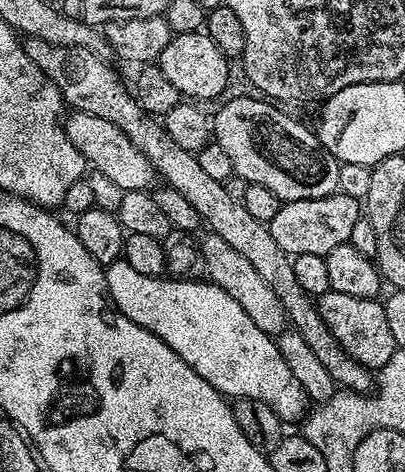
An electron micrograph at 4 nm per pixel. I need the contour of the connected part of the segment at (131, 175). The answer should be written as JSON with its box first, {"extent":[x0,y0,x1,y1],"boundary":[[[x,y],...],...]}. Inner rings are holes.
{"extent":[63,110,155,191],"boundary":[[[70,110],[63,126],[67,137],[71,137],[71,145],[83,153],[86,164],[91,165],[93,171],[103,173],[103,177],[115,181],[121,191],[149,191],[154,186],[155,172],[151,161],[131,145],[131,137],[127,137],[119,125],[111,125],[111,121],[103,121],[103,117],[91,113]]]}

